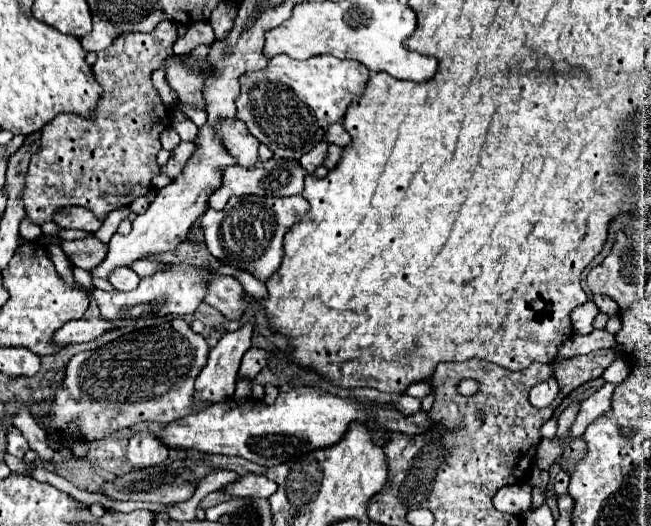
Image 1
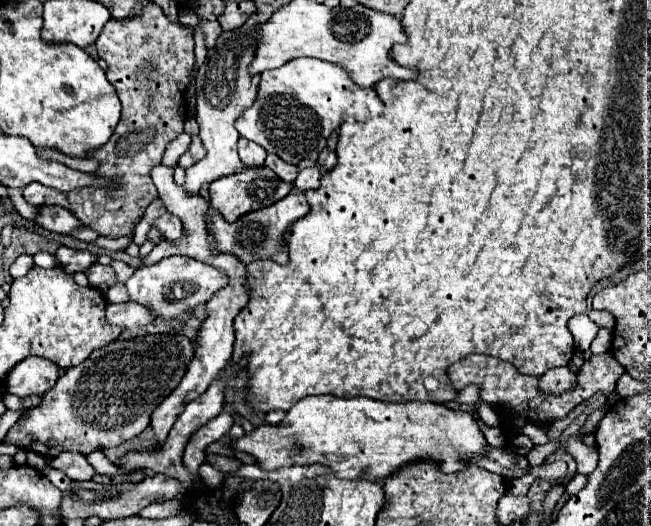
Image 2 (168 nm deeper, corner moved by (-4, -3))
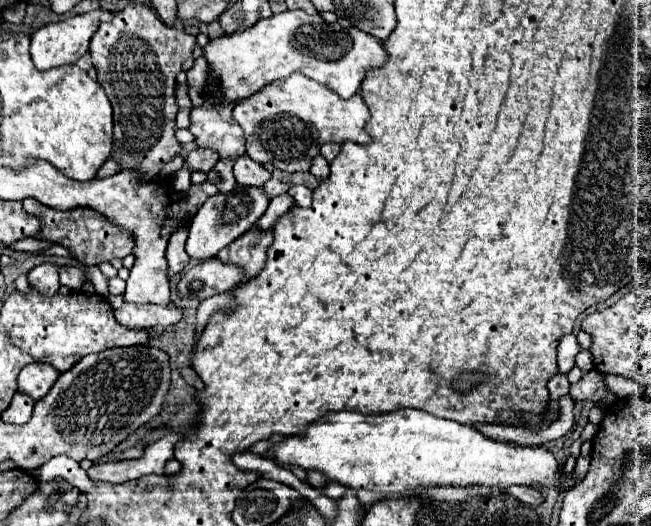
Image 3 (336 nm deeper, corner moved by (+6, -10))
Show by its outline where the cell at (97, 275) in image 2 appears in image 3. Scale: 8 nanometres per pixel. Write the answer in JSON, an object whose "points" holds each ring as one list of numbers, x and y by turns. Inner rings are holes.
{"points":[[76,266,60,268,60,284,72,290,80,290,82,288,82,270]]}

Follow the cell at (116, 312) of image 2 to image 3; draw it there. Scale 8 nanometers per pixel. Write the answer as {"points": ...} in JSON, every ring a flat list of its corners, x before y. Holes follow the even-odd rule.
{"points":[[122,304,116,310,116,320,128,328,158,328,164,330,182,320,182,306,178,304]]}

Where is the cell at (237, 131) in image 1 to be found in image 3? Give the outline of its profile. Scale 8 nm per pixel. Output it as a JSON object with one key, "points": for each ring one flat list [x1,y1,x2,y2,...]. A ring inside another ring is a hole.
{"points":[[240,156,234,164,234,176,236,176,236,182,240,186,256,186,256,188,262,188,272,172,268,172,262,164,250,160,248,156]]}

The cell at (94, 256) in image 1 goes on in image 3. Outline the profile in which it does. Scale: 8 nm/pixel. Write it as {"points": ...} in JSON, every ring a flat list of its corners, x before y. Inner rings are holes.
{"points":[[40,264,28,272,28,284,42,292,42,296,54,296,60,288,58,282,58,266,54,264]]}

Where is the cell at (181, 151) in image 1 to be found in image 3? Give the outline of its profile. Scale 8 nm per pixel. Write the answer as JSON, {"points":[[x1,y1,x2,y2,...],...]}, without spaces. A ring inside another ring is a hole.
{"points":[[196,148,188,154,188,164,192,166,192,172,194,170,202,170,202,172,210,172,216,164,216,160,220,158,220,154,216,150,210,150,210,148]]}

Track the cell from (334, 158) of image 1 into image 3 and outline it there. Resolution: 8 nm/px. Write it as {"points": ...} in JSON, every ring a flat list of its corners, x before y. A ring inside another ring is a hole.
{"points":[[316,156,316,158,312,160,312,168,310,168,310,172,312,172,318,180,326,180,326,176,328,176,328,172,330,172,330,168,328,168,328,160,326,160,324,156]]}

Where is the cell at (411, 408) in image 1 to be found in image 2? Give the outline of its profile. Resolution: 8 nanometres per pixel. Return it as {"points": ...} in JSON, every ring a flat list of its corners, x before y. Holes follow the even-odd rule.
{"points":[[308,395,300,399,290,411,286,411,286,417,278,425,260,423,254,427,252,433,242,435,238,439,230,441,232,451,248,453,256,459,256,465,264,471,274,471,280,467,290,465,312,465,322,463,336,471,336,477,352,479,360,475,368,475,374,481,388,477,398,467,414,461,414,459,434,459,440,463,444,473,454,473,458,469,464,469,468,463,464,457,480,455,488,443,484,435,480,433,474,417,464,411,452,411,446,405,440,403,384,403,368,397,352,397,352,399,340,399,334,395]]}

